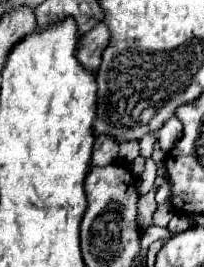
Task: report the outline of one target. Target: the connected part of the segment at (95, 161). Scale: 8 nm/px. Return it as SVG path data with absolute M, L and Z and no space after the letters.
M95 138L91 166L111 164L111 160L117 158L117 152L119 152L119 142L111 142L109 138Z

